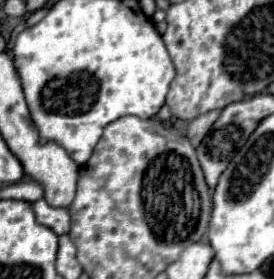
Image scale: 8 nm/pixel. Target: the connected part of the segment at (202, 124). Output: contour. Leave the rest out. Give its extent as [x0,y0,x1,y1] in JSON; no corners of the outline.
[186,109,220,145]

